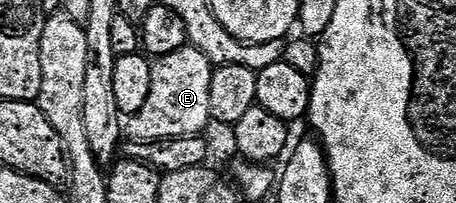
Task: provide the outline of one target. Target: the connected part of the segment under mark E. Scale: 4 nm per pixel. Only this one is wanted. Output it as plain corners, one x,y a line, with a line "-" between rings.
187,46
178,49
178,53
159,56
152,69
150,97
137,115
131,116
126,123
126,135
129,140
138,143
163,143
171,139
190,138
207,132
208,123
213,122
210,107
210,89
214,64
197,47

